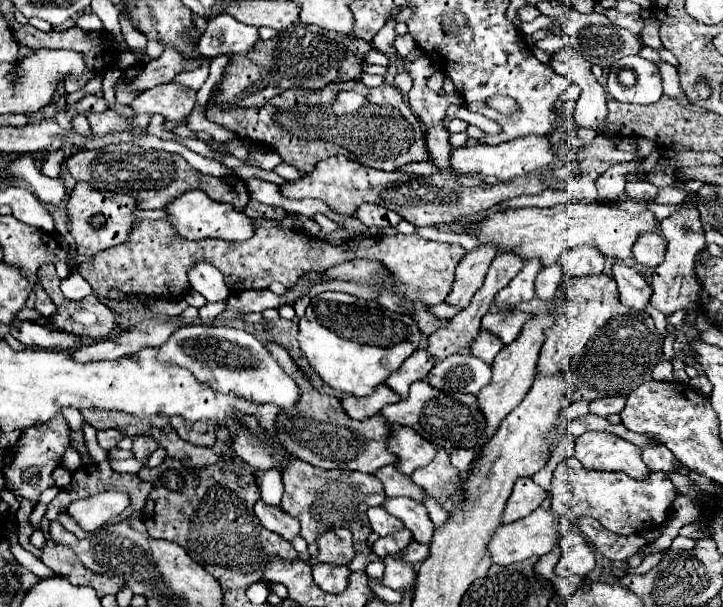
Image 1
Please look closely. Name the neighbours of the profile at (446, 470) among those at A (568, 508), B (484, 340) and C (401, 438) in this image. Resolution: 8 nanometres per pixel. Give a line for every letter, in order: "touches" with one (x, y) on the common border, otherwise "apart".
A: apart
B: apart
C: touches (428, 463)

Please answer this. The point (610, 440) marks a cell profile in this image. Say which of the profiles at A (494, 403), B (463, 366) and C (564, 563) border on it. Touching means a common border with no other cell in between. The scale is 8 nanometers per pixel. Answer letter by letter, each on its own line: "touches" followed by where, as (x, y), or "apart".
A: apart
B: apart
C: apart

